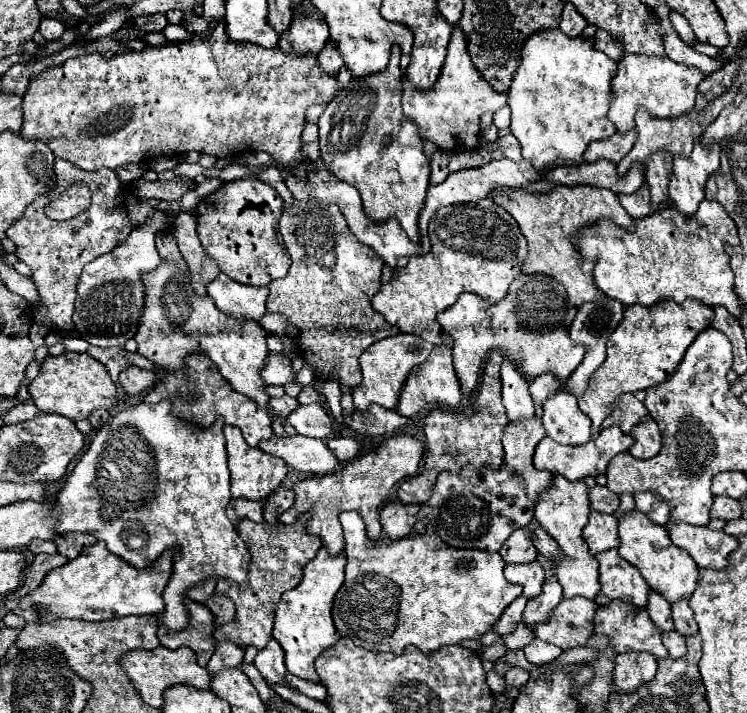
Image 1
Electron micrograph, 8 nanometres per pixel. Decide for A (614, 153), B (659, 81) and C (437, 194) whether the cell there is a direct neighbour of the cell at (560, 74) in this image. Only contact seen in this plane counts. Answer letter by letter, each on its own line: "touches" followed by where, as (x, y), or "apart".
A: touches (596, 140)
B: touches (611, 99)
C: touches (533, 165)

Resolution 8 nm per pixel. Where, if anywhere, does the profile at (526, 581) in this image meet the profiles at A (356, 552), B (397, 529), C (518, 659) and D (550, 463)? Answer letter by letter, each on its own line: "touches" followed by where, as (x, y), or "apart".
A: touches (512, 582)
B: apart
C: apart
D: apart

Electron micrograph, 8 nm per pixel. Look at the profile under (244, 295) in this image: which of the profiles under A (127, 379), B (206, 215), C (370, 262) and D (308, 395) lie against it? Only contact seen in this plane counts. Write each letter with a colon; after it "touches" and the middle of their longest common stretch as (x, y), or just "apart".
A: apart
B: touches (241, 282)
C: touches (266, 298)
D: apart

